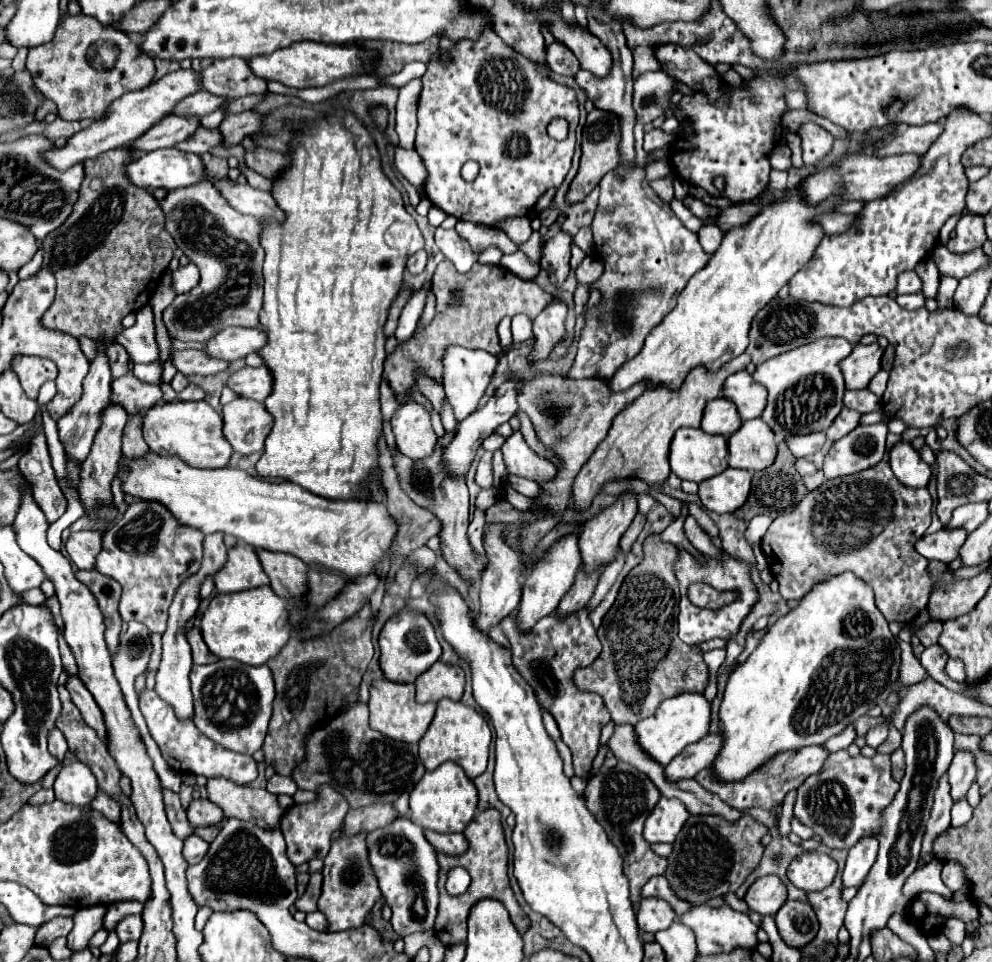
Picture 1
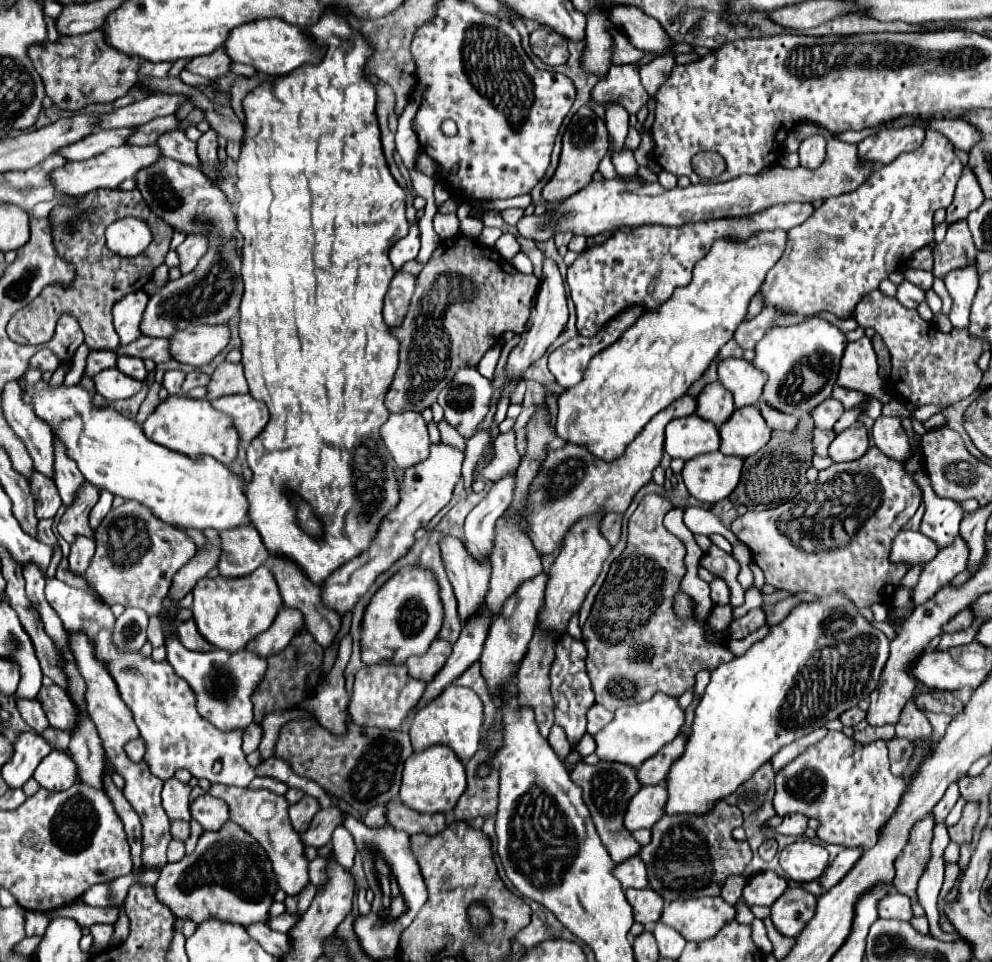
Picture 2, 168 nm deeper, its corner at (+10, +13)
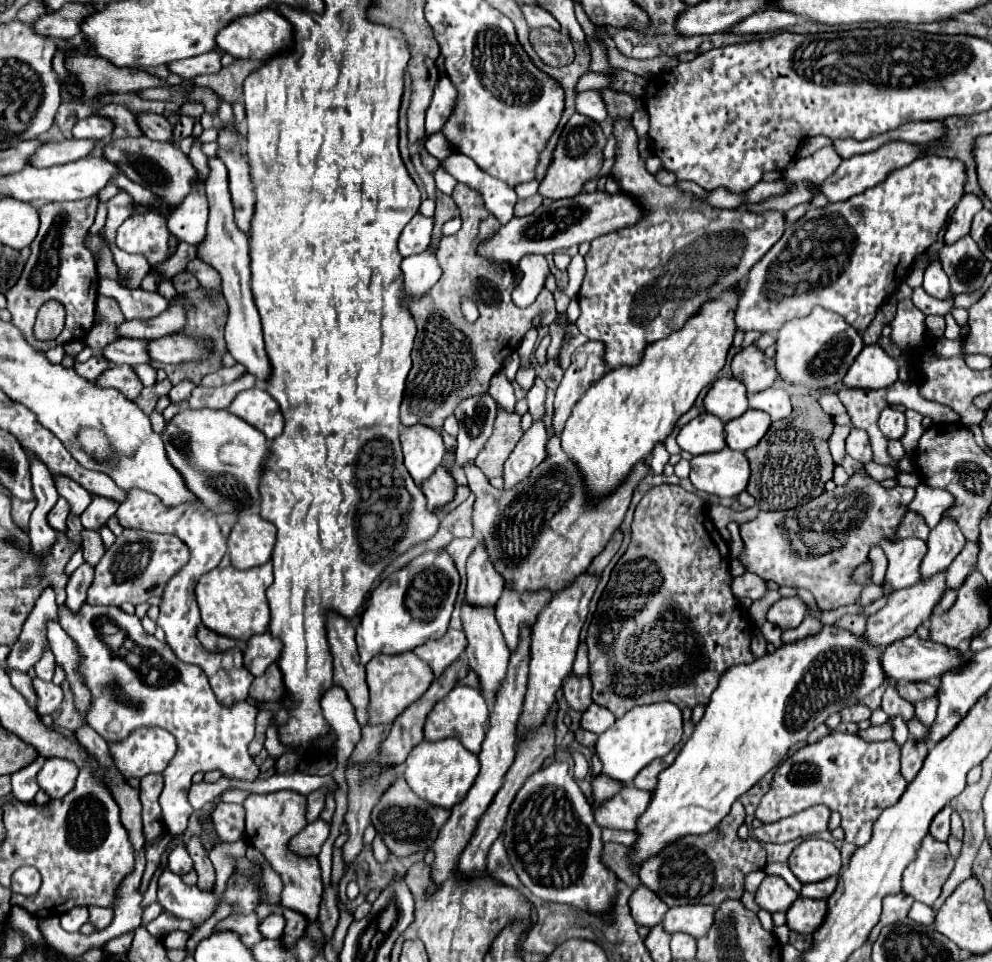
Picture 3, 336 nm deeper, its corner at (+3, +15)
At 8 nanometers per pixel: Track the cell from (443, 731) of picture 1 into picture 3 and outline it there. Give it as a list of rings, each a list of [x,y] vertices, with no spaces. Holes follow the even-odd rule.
[[[456,685],[444,699],[440,699],[434,709],[428,713],[424,723],[424,737],[428,741],[438,741],[446,737],[456,737],[468,751],[480,753],[480,745],[484,741],[486,733],[486,721],[488,721],[488,705],[478,689]]]

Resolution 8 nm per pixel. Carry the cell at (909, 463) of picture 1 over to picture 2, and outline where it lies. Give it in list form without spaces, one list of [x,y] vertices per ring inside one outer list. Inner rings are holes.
[[[879,417],[873,425],[875,445],[893,461],[907,463],[911,459],[911,445],[901,421],[897,417]]]

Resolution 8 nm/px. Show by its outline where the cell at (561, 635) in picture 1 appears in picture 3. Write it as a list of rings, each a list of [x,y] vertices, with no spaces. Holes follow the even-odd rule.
[[[574,673],[568,675],[568,681],[564,681],[564,697],[568,701],[568,705],[580,713],[584,713],[588,709],[588,705],[592,703],[592,685],[590,685],[590,679],[588,677],[576,677]]]

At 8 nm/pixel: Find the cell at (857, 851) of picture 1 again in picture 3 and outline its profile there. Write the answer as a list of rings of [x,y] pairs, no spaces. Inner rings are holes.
[[[828,877],[828,881],[818,881],[816,885],[802,885],[800,895],[808,899],[828,899],[836,889],[838,877]]]

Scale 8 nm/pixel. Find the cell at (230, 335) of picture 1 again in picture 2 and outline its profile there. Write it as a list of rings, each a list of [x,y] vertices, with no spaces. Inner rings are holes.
[[[225,323],[187,327],[171,337],[171,355],[181,363],[201,367],[219,355],[227,347],[229,339],[231,329]]]

